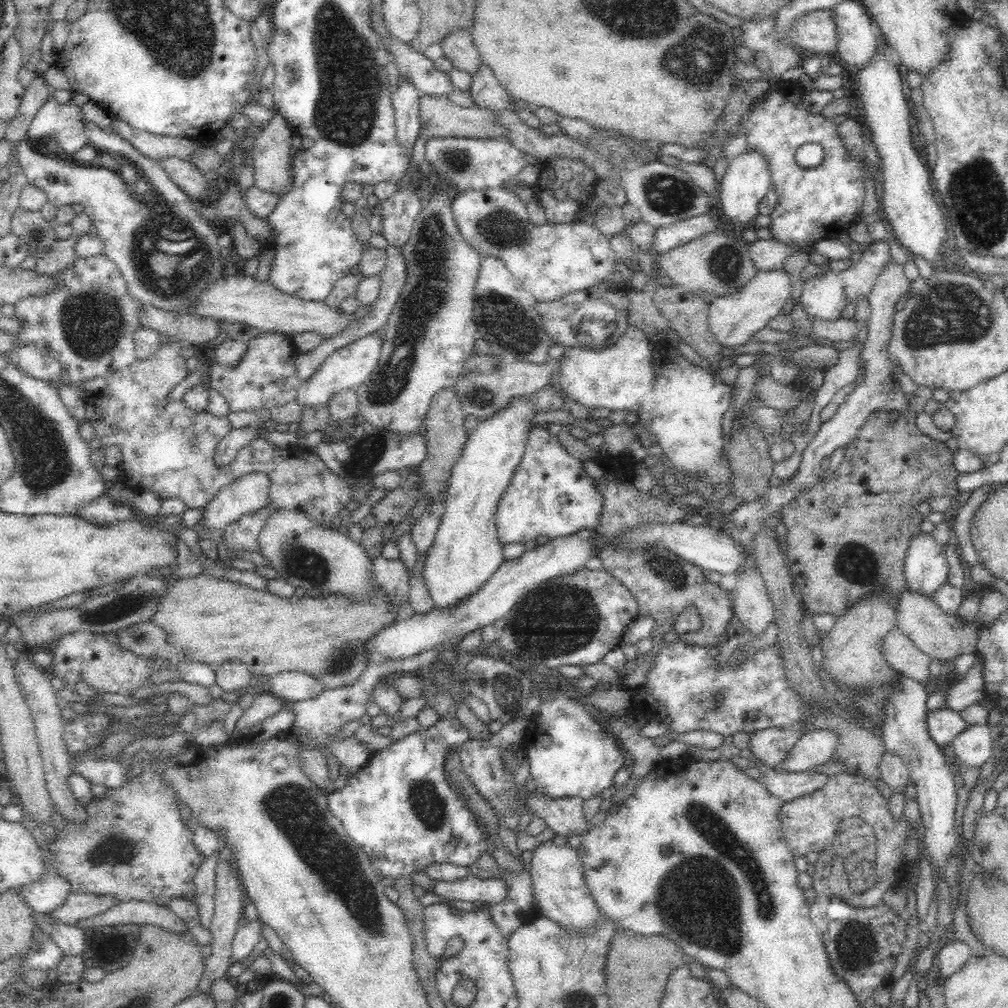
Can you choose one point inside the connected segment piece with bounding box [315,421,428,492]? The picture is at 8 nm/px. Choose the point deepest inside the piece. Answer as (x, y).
(367, 451)

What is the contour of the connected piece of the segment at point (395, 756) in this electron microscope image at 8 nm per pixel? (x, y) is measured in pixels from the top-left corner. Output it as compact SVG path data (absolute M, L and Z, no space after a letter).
M445 718L440 719L434 726L426 729L419 729L407 736L394 741L385 748L376 751L371 754L371 757L368 759L368 762L360 769L352 778L349 778L347 781L339 783L327 796L327 803L329 809L340 819L340 822L343 824L343 827L346 829L348 836L370 857L373 869L375 873L383 878L384 876L389 876L396 880L400 876L410 877L412 872L425 872L426 866L428 864L444 864L450 863L456 866L469 867L471 864L476 862L477 858L482 856L483 851L489 849L488 840L482 837L482 832L478 829L478 823L475 819L474 812L470 811L462 801L458 799L456 794L449 786L449 782L446 781L445 777L445 756L448 753L454 752L458 753L459 750L463 747L464 742L470 740L468 735L468 728L463 726L463 724L455 718Z

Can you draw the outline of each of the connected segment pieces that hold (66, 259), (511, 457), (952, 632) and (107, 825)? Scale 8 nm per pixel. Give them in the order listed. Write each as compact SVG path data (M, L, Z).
M72 235L68 240L57 240L52 250L43 254L34 266L33 271L38 274L55 275L62 269L71 267L76 256L75 243L78 236Z
M529 396L514 397L505 409L500 409L491 417L479 419L477 426L468 432L468 438L462 454L452 466L445 498L445 511L437 528L434 542L426 553L423 577L430 596L436 607L445 609L467 599L474 594L494 574L502 562L502 546L496 528L496 508L500 496L510 484L516 468L524 456L528 443L528 432L535 415L534 405L530 405Z
M904 589L896 601L896 626L931 660L954 661L960 654L977 653L980 623L966 623L955 614L944 613L933 598L910 589Z
M147 764L140 775L120 788L106 788L106 796L94 798L86 805L87 821L68 821L56 840L50 840L53 866L65 878L71 891L116 897L118 902L130 899L166 905L172 898L194 901L196 889L190 882L196 874L203 854L193 846L192 826L181 821L176 791Z

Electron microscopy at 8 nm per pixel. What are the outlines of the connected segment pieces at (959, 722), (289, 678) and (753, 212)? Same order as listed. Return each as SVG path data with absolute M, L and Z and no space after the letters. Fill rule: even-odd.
M941 709L928 712L928 732L936 744L942 746L948 744L966 727L968 725L958 711Z
M285 671L268 678L264 689L290 704L316 698L318 694L322 694L325 687L310 674Z
M745 150L737 158L730 160L726 174L718 185L722 211L732 221L739 222L744 228L755 225L758 213L758 204L764 200L771 187L771 173L766 158L756 151Z

